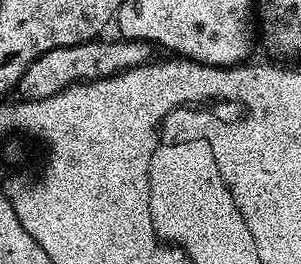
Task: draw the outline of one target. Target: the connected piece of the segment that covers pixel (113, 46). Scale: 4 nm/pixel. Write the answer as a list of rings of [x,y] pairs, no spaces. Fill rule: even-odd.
[[[95,38],[86,44],[48,50],[48,54],[38,58],[23,74],[18,83],[18,90],[22,92],[20,94],[27,99],[51,97],[52,94],[62,92],[77,83],[103,80],[126,72],[128,69],[151,63],[150,50],[152,48],[145,40],[117,38],[118,40],[110,41],[106,39]]]

